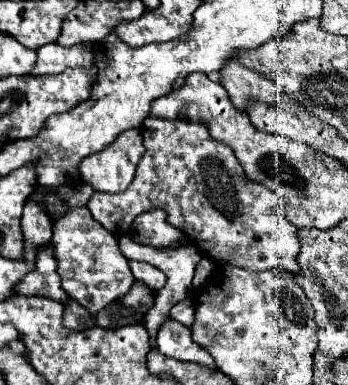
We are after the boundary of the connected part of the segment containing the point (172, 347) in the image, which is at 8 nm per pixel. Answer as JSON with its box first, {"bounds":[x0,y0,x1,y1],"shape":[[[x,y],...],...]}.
{"bounds":[155,320,215,368],"shape":[[[165,320],[159,326],[155,342],[157,342],[157,350],[169,358],[183,360],[183,362],[197,362],[197,364],[215,368],[209,352],[201,350],[197,344],[193,344],[191,330],[175,320]]]}

